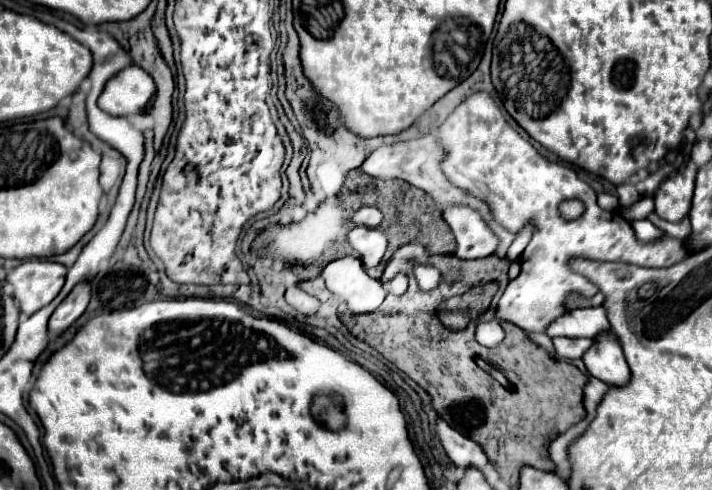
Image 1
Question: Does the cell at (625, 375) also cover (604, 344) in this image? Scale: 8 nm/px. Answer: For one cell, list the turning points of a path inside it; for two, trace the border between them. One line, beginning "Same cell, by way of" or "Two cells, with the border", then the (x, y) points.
Same cell, by way of (618, 372)

